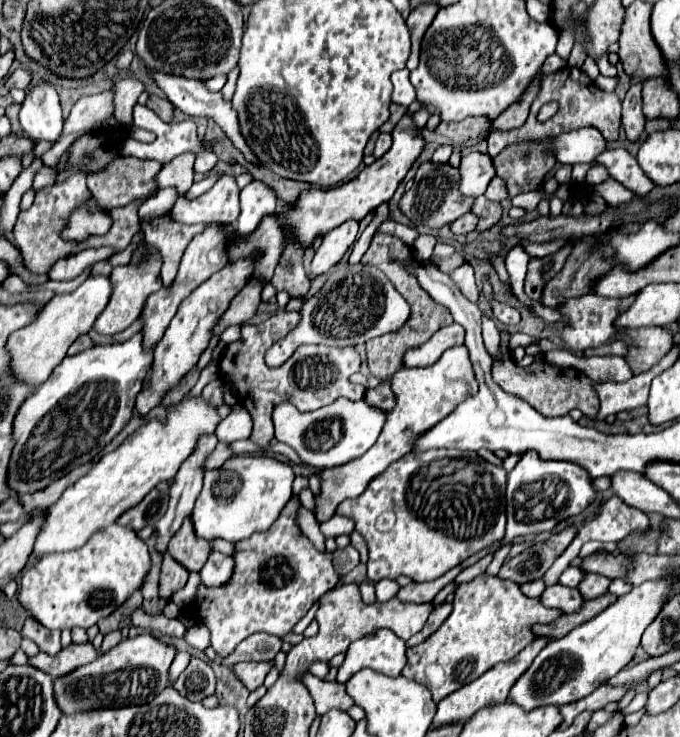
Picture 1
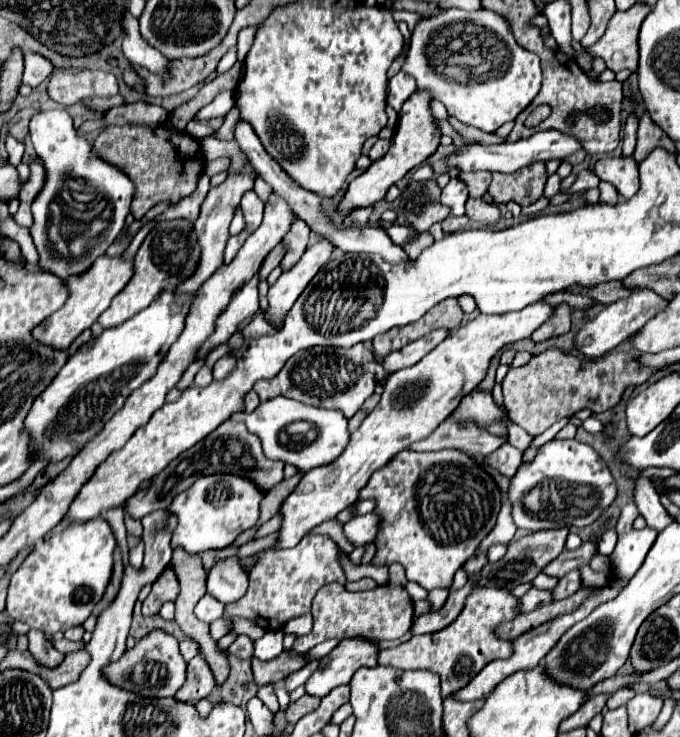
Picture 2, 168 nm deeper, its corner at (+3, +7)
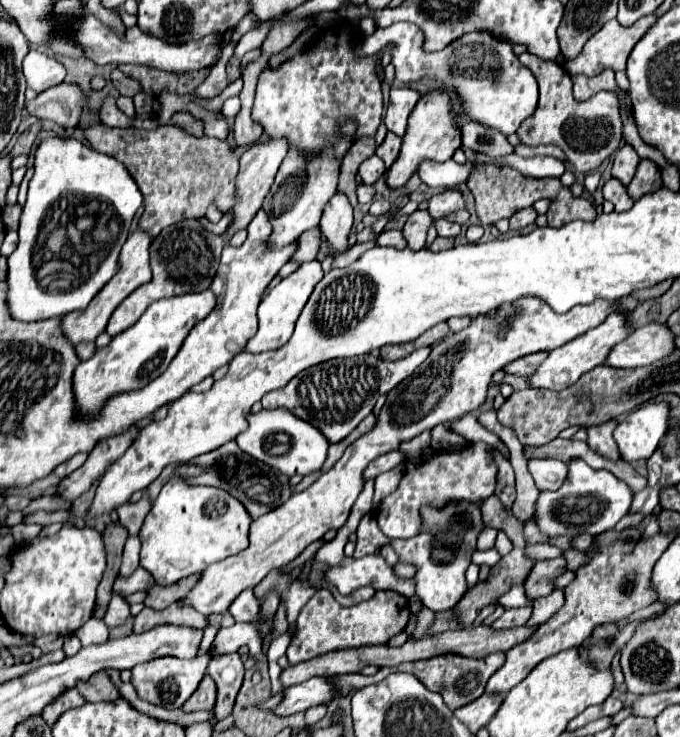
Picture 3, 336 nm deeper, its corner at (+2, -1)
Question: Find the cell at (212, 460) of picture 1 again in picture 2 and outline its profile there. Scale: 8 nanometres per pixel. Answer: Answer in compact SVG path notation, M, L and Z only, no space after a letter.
M225 421L221 427L215 429L215 433L209 435L209 439L199 441L195 447L187 449L185 453L181 453L175 461L171 461L167 465L167 469L163 469L163 473L155 475L151 479L151 487L149 489L141 489L135 493L135 497L131 497L131 501L127 501L125 509L129 511L129 515L133 519L143 519L145 515L163 509L165 505L169 505L173 501L173 493L181 493L183 489L191 487L199 477L203 475L215 475L215 473L231 473L231 475L239 475L239 477L247 477L249 481L255 481L255 485L259 485L259 489L269 491L273 485L277 485L283 479L283 463L281 461L271 461L263 455L263 449L259 445L259 439L255 435L251 435L243 423L239 421Z

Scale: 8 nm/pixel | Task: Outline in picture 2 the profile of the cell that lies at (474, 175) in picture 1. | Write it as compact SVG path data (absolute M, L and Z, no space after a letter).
M453 177L449 185L441 191L441 205L447 205L451 209L451 215L461 217L465 215L465 201L467 201L467 187Z

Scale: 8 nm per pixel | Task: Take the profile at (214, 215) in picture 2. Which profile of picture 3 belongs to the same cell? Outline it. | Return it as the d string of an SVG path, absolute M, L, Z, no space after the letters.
M284 139L256 143L256 145L252 145L252 147L248 147L244 151L244 155L240 157L240 171L236 175L236 203L230 209L232 221L230 221L228 229L226 229L226 233L220 235L224 239L224 243L230 243L232 235L236 231L244 229L252 221L256 211L262 207L262 201L264 201L264 197L266 197L266 193L268 193L268 189L270 189L270 185L274 181L274 175L276 175L276 171L280 167L282 159L286 157L286 153L288 153L288 143Z

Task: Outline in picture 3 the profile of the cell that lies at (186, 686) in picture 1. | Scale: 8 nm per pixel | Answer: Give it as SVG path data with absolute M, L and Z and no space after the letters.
M204 675L204 679L200 681L196 693L192 693L192 697L182 705L182 709L186 713L198 711L198 709L212 709L214 701L216 701L216 685L214 685L210 675Z

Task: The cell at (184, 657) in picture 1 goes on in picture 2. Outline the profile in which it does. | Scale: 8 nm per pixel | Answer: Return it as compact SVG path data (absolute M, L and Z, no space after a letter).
M183 639L181 641L181 655L185 661L191 661L195 655L199 655L199 643L193 639Z

